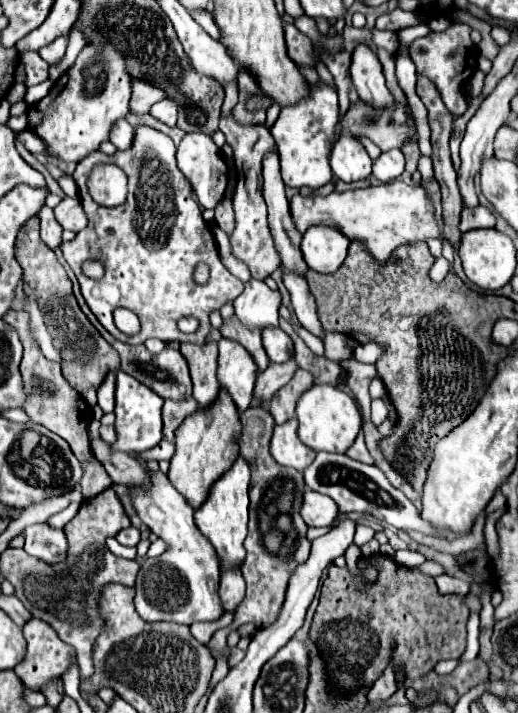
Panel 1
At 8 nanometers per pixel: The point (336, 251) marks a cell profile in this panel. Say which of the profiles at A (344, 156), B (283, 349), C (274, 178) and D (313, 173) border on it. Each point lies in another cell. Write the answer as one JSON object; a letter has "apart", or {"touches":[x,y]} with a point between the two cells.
{"A":"apart","B":"apart","C":{"touches":[302,253]},"D":"apart"}

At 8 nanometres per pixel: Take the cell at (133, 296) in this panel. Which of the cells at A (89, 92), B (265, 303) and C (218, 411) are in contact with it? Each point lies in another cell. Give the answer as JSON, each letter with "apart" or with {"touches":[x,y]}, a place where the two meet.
{"A":{"touches":[87,156]},"B":{"touches":[241,292]},"C":"apart"}

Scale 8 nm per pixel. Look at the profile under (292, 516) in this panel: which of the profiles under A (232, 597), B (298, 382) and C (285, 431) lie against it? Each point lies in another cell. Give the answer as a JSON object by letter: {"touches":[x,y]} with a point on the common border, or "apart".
{"A":{"touches":[244,590]},"B":{"touches":[270,413]},"C":{"touches":[273,456]}}

